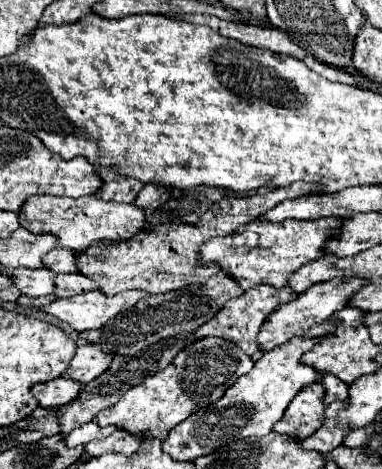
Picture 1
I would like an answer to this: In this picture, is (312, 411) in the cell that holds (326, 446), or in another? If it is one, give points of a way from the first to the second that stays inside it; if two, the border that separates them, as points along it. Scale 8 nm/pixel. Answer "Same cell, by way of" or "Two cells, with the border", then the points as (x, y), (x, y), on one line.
Two cells, with the border (300, 441), (304, 440), (305, 438), (308, 438), (309, 436), (312, 436), (319, 429), (320, 423), (323, 423), (326, 405)

